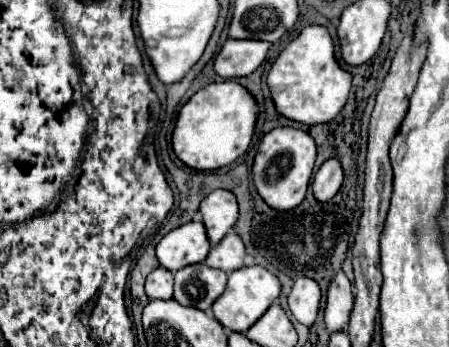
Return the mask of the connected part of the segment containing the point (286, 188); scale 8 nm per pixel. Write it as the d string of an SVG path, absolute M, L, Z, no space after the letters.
M292 126L274 128L262 138L258 146L258 154L252 166L254 186L268 206L276 210L292 210L306 198L314 162L316 162L316 144L306 130Z

